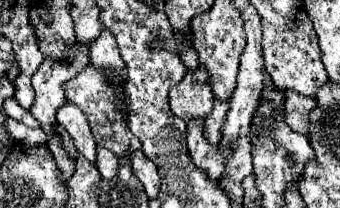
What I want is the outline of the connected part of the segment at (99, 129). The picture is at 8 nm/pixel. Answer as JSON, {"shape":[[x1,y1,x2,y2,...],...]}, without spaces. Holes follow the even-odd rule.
{"shape":[[89,65,81,75,77,75,75,79,69,79,63,89,65,89,67,101,73,101,87,115,97,145,111,149,121,159,121,157,131,157,137,149,141,149,141,141,129,129,129,123,127,123,129,113,125,105,123,83,113,83,113,73,115,73,113,69],[117,101,121,101,121,109,117,109]]}

